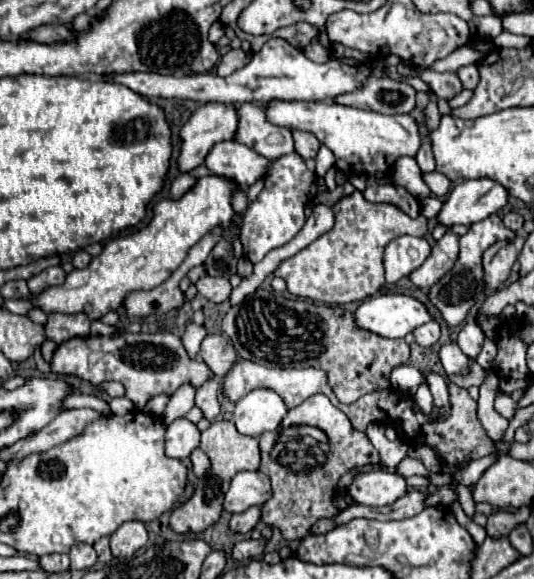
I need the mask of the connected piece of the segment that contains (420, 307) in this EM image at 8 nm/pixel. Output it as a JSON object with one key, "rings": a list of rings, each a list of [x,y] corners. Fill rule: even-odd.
{"rings":[[[405,294],[373,296],[365,300],[355,312],[357,326],[385,338],[403,338],[417,326],[431,320],[433,316],[425,304]]]}

